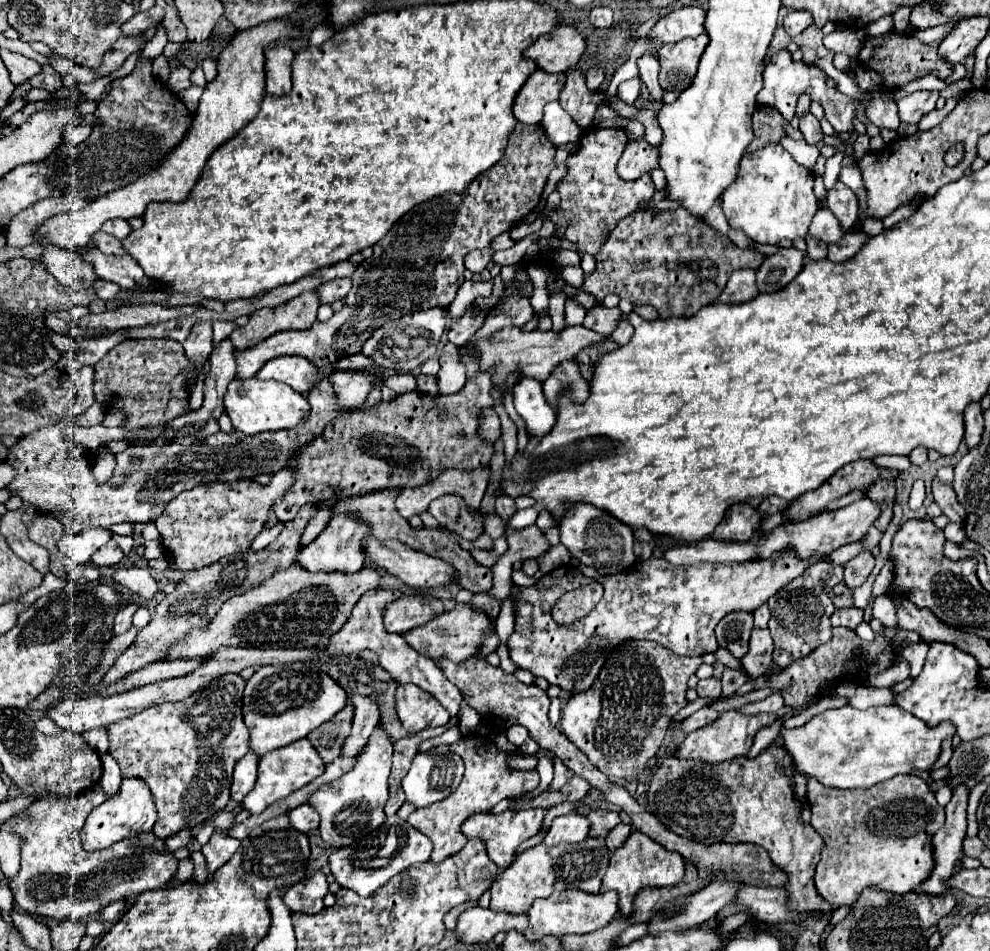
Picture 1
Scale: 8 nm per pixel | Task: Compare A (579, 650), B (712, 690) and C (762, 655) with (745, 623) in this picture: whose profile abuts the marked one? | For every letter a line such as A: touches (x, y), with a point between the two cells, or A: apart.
A: touches (724, 617)
B: apart
C: touches (748, 644)

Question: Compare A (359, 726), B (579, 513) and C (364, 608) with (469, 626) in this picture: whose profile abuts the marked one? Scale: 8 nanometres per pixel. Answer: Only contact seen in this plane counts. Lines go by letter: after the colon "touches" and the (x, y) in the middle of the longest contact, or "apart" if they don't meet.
A: apart
B: apart
C: touches (416, 650)

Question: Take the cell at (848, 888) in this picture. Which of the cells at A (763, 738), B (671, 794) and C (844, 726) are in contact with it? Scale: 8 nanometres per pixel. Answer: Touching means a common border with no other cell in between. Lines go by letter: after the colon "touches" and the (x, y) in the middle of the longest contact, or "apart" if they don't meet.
A: apart
B: touches (816, 866)
C: touches (855, 788)

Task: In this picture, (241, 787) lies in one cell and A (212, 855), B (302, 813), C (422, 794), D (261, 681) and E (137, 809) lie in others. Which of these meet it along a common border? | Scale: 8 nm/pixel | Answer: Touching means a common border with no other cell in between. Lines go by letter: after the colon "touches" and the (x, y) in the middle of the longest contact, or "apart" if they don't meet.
A: apart
B: apart
C: apart
D: touches (254, 754)
E: apart

